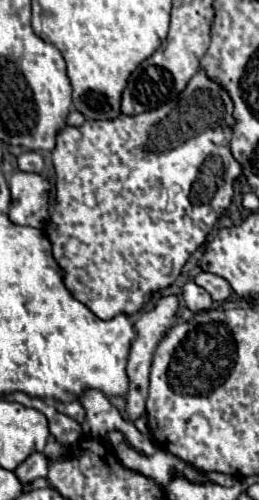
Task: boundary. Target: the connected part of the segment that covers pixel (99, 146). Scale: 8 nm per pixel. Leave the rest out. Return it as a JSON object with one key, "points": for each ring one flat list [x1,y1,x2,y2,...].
{"points":[[197,72,191,82,187,84,187,88,181,92,181,96,177,98,175,104,169,106,161,106,137,116,127,116,127,114,119,114,113,120,87,120,83,126,67,126,59,136,57,136,57,146,51,152,53,158,53,166,57,172,55,178,55,208,51,212,51,222,45,228,45,234,53,246,53,256,55,262,59,264,61,272,63,272,63,282,67,286,67,290,79,300,83,302,89,310,95,312,95,316,99,316,101,320,111,320,119,314,125,316,133,316,137,314,153,296,153,292,169,288,171,284,175,284,177,276,181,274,181,268,185,266,187,258,203,246,207,234,211,232,213,224,219,220,221,210,227,210,233,198,233,182,235,178,241,174,241,166,237,164,237,160,231,156,229,150,229,140,231,140,231,124,233,124,233,102,229,98,229,94,215,84,213,80,209,80,203,72]]}

